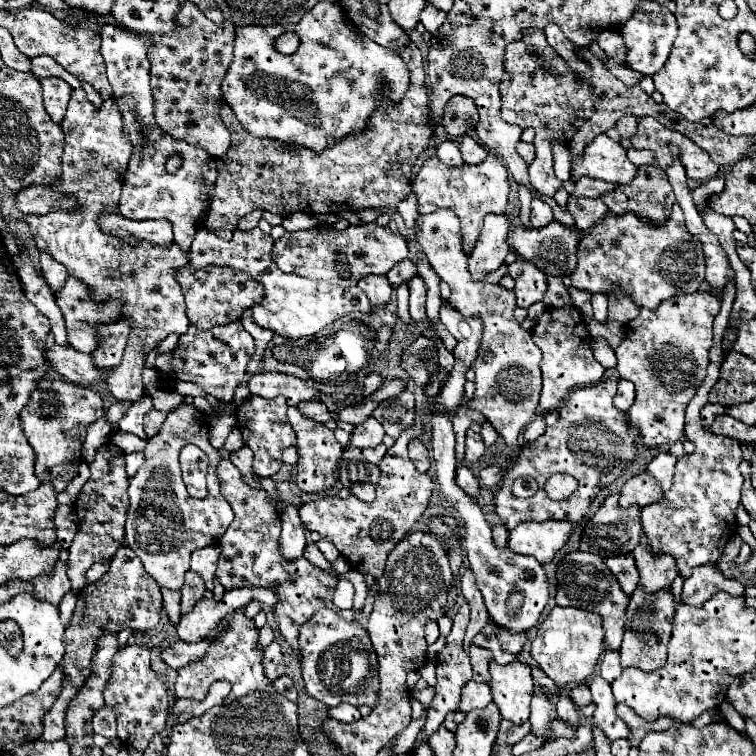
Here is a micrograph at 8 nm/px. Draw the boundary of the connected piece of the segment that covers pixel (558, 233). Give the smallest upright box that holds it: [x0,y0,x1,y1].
[507,222,577,276]

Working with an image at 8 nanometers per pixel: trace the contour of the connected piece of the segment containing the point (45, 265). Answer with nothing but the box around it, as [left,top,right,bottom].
[39,252,67,292]

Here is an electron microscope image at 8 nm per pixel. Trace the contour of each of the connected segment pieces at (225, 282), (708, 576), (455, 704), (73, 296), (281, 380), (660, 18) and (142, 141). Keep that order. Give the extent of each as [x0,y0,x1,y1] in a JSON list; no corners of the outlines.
[[177,266,261,330],[681,564,745,606],[417,604,473,738],[55,278,121,354],[249,373,319,404],[613,2,677,74],[101,24,215,250]]

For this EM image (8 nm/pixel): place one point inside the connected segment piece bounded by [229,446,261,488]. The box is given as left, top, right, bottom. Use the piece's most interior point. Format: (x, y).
(241, 458)

